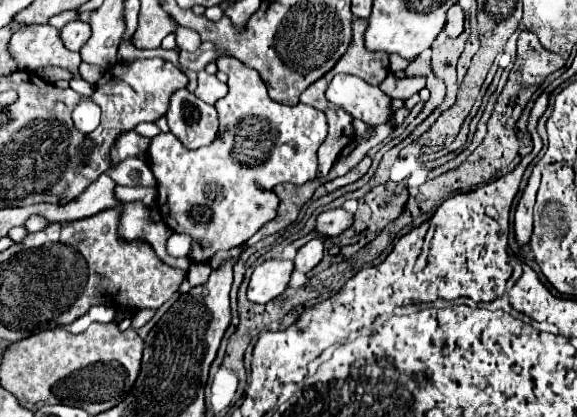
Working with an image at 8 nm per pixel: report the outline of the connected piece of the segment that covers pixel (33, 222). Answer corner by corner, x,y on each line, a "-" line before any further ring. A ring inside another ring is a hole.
33,215
31,219
27,219
25,221
25,229
27,229
27,233
37,233
37,231
41,231
41,229
45,229
49,225
49,221
45,221
43,217
39,217
39,215

